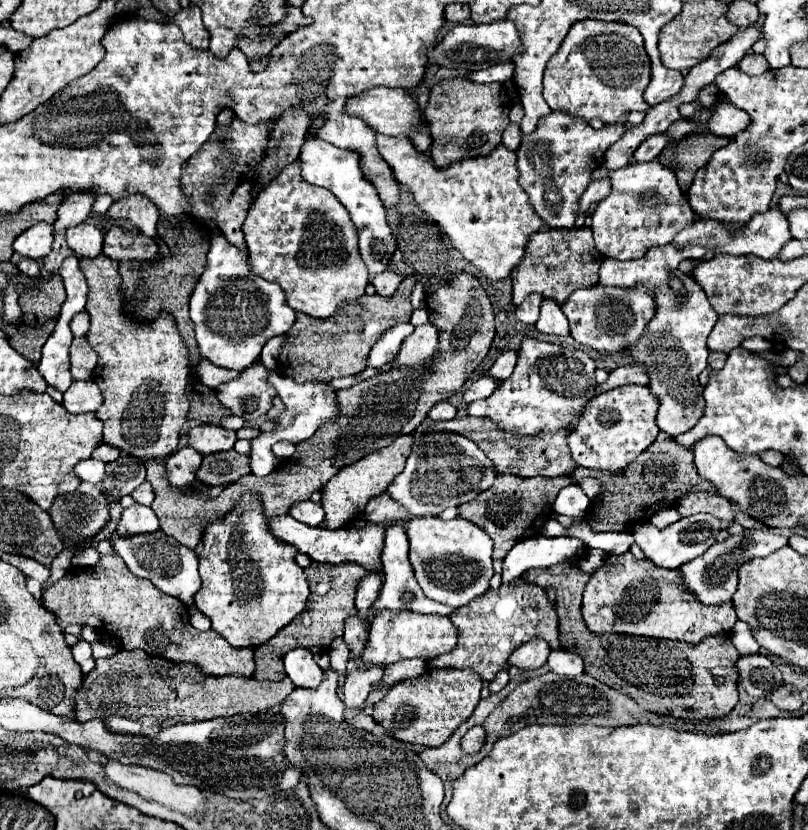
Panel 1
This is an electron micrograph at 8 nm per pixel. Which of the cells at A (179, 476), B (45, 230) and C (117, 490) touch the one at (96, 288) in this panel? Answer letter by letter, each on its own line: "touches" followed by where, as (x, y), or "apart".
A: touches (171, 453)
B: apart
C: touches (133, 455)

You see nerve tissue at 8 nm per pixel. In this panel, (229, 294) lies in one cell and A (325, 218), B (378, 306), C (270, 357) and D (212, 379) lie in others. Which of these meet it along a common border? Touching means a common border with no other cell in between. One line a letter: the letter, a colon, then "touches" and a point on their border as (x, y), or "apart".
A: touches (270, 281)
B: touches (292, 325)
C: touches (267, 342)
D: touches (219, 365)

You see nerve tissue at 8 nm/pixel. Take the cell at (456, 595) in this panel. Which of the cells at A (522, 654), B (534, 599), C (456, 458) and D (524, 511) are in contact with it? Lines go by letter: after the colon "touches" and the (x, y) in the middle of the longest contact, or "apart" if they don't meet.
A: apart
B: touches (473, 600)
C: touches (425, 515)
D: touches (481, 529)

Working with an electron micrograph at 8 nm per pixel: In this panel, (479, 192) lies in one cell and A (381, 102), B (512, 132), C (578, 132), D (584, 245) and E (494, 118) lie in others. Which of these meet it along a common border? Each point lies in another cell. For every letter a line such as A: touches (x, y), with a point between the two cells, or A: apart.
A: touches (392, 135)
B: touches (507, 148)
C: touches (525, 191)
D: touches (525, 250)
E: touches (461, 160)

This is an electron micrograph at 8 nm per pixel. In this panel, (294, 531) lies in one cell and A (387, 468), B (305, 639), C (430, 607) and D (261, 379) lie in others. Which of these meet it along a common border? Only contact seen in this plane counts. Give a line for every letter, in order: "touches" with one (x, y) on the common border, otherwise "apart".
A: touches (336, 529)
B: touches (342, 562)
C: touches (382, 551)
D: apart

